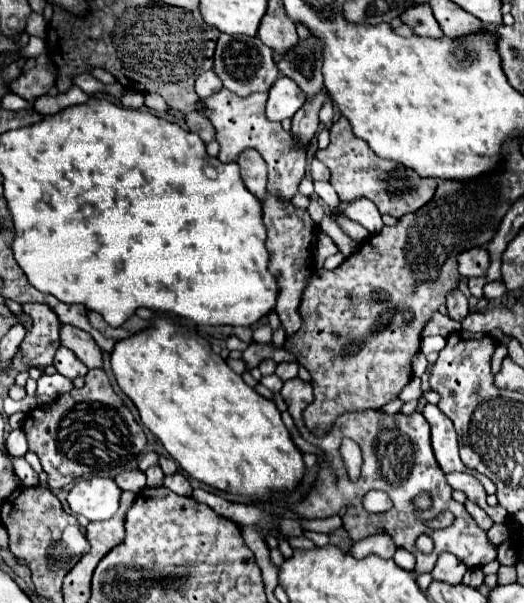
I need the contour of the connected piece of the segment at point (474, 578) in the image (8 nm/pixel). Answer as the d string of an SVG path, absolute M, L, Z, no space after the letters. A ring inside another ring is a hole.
M475 567L475 569L469 569L469 571L465 573L463 583L471 585L471 587L479 587L479 585L483 583L483 579L485 579L485 573L483 573L479 567Z

